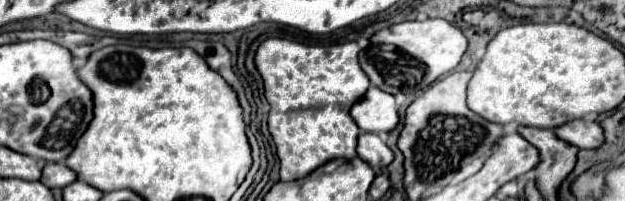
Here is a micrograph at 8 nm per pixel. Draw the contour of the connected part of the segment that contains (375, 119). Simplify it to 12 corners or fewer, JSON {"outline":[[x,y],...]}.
{"outline":[[371,86],[351,106],[365,132],[389,132],[399,122],[395,98]]}

